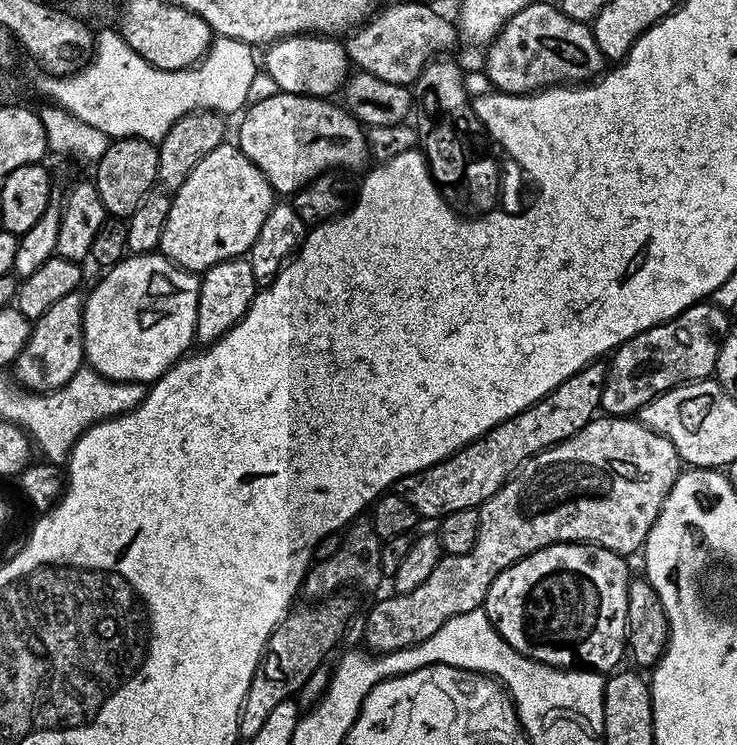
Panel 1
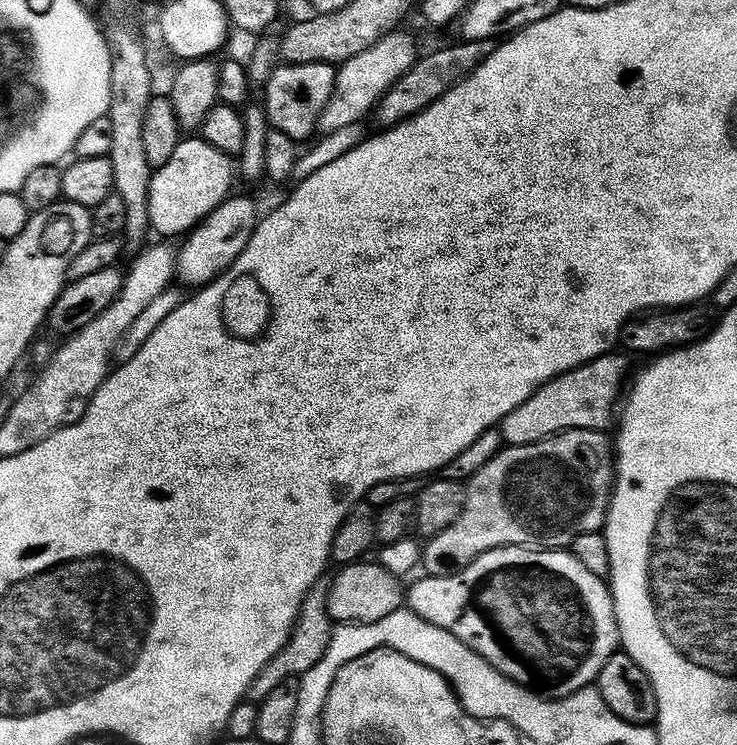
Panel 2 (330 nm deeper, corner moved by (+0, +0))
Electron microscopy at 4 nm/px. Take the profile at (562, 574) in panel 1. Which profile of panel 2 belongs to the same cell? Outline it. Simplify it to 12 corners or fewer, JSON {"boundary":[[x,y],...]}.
{"boundary":[[492,548],[406,604],[544,698],[617,651],[568,550]]}

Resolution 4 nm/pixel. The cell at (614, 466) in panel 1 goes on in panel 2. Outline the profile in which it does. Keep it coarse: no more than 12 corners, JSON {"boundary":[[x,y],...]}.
{"boundary":[[603,431],[501,447],[422,548],[439,577],[492,548],[599,533]]}

